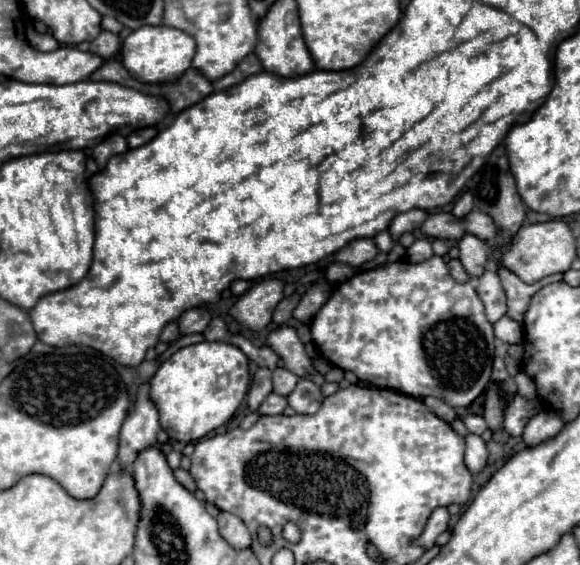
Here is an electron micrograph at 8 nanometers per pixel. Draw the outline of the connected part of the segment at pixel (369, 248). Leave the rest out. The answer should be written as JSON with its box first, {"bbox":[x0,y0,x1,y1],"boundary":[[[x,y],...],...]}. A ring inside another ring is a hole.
{"bbox":[334,238,378,266],"boundary":[[[358,238],[346,244],[342,250],[334,254],[336,264],[352,264],[352,266],[362,266],[368,260],[372,260],[378,254],[378,248],[372,238]]]}

